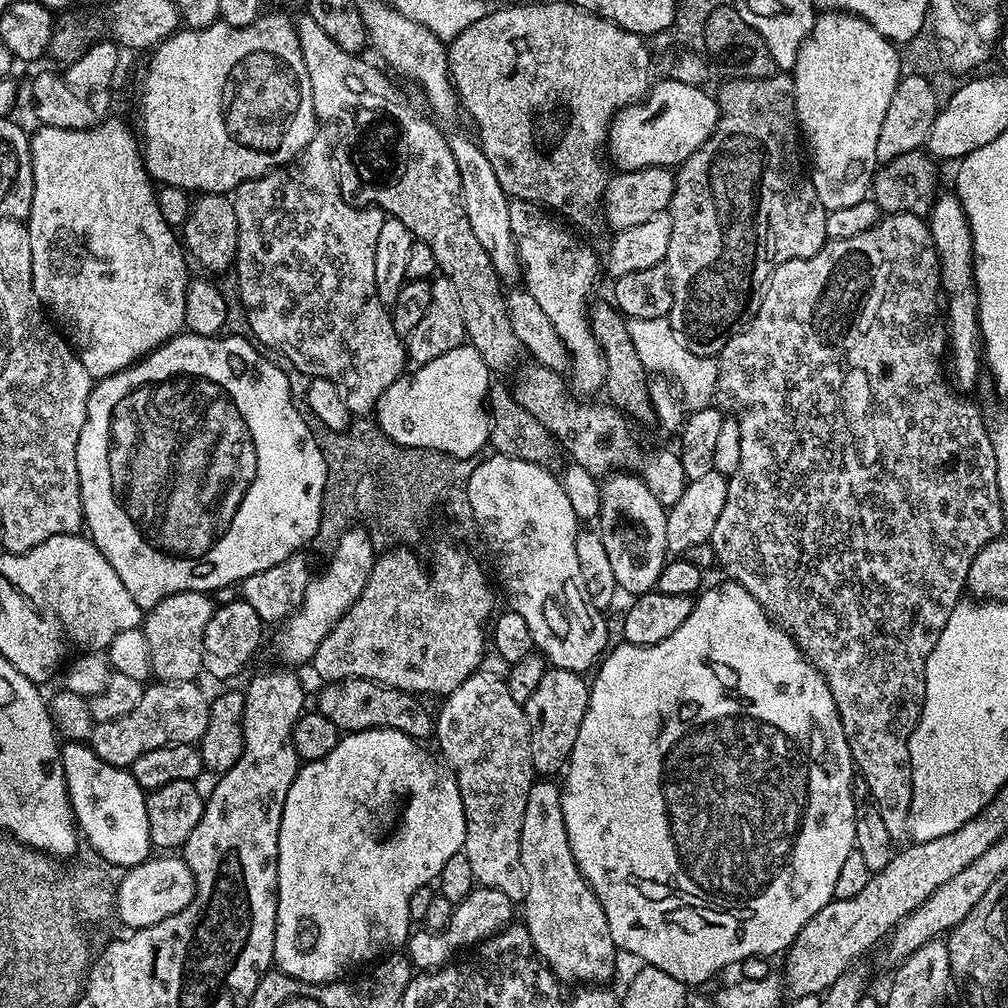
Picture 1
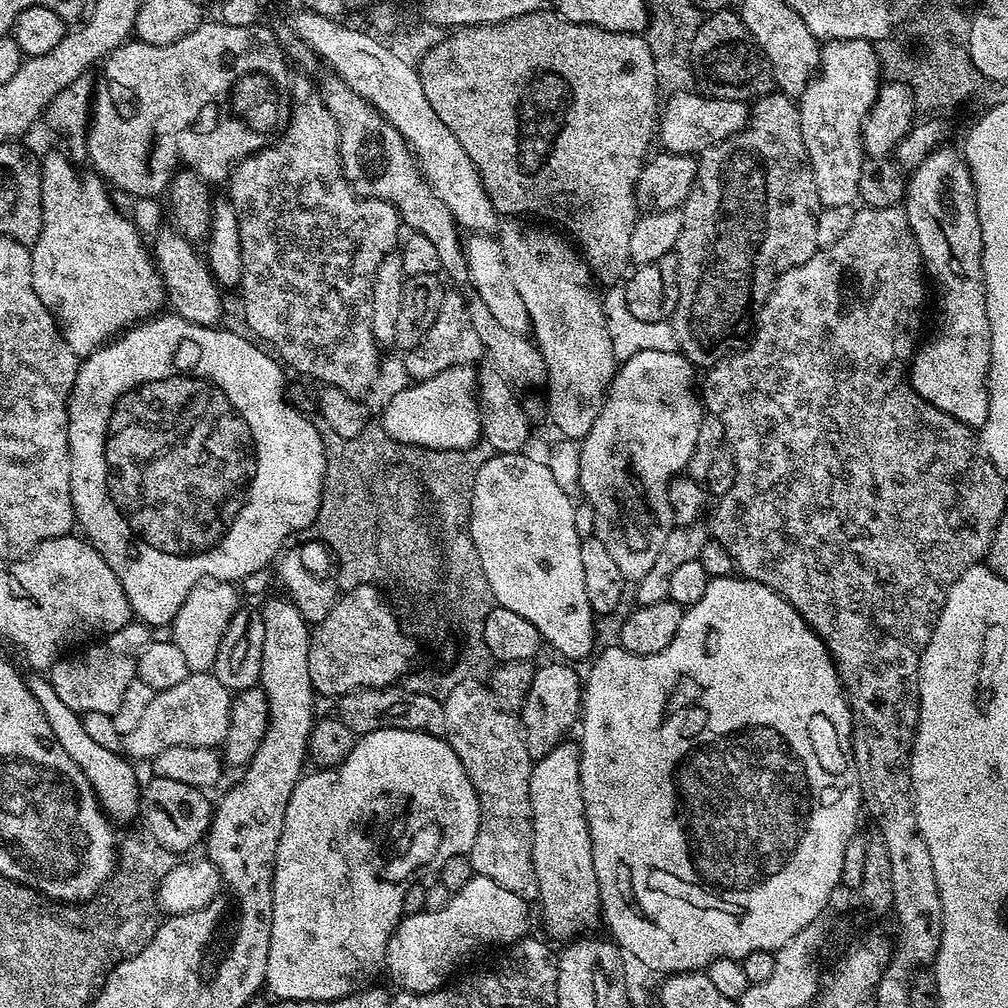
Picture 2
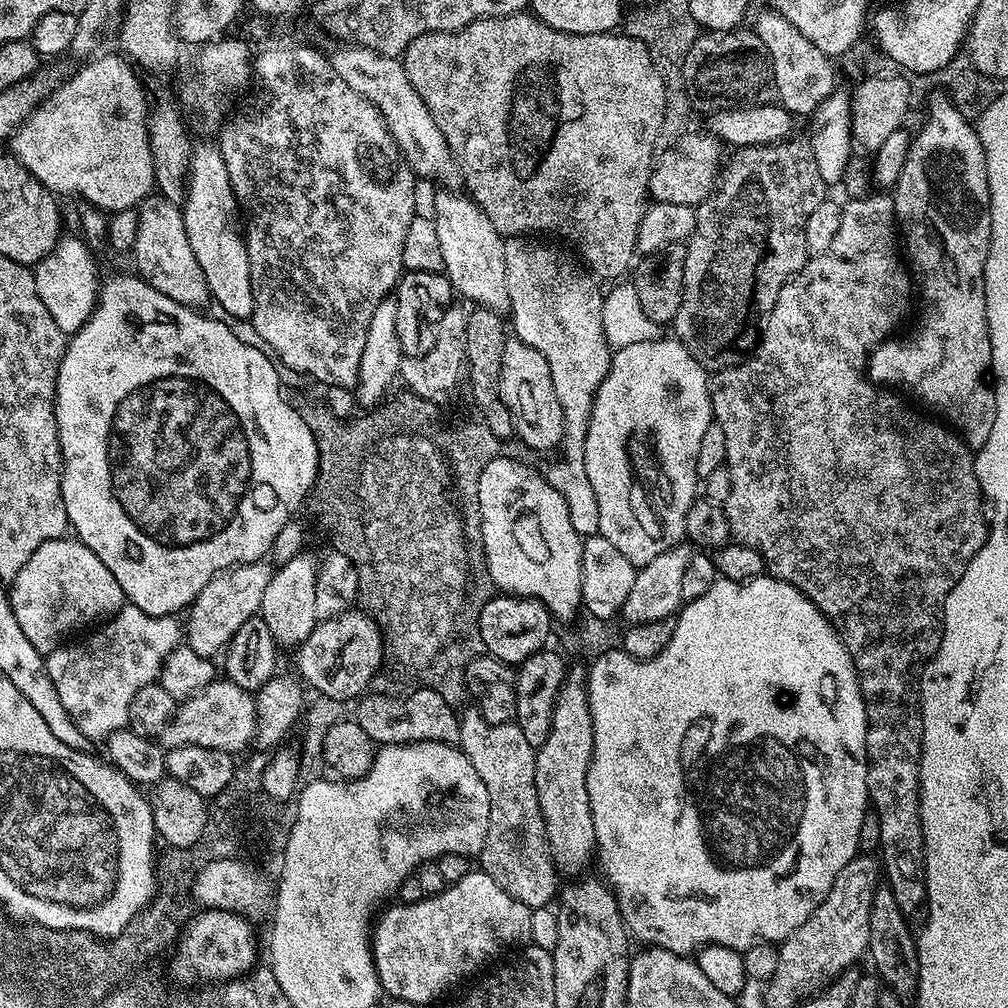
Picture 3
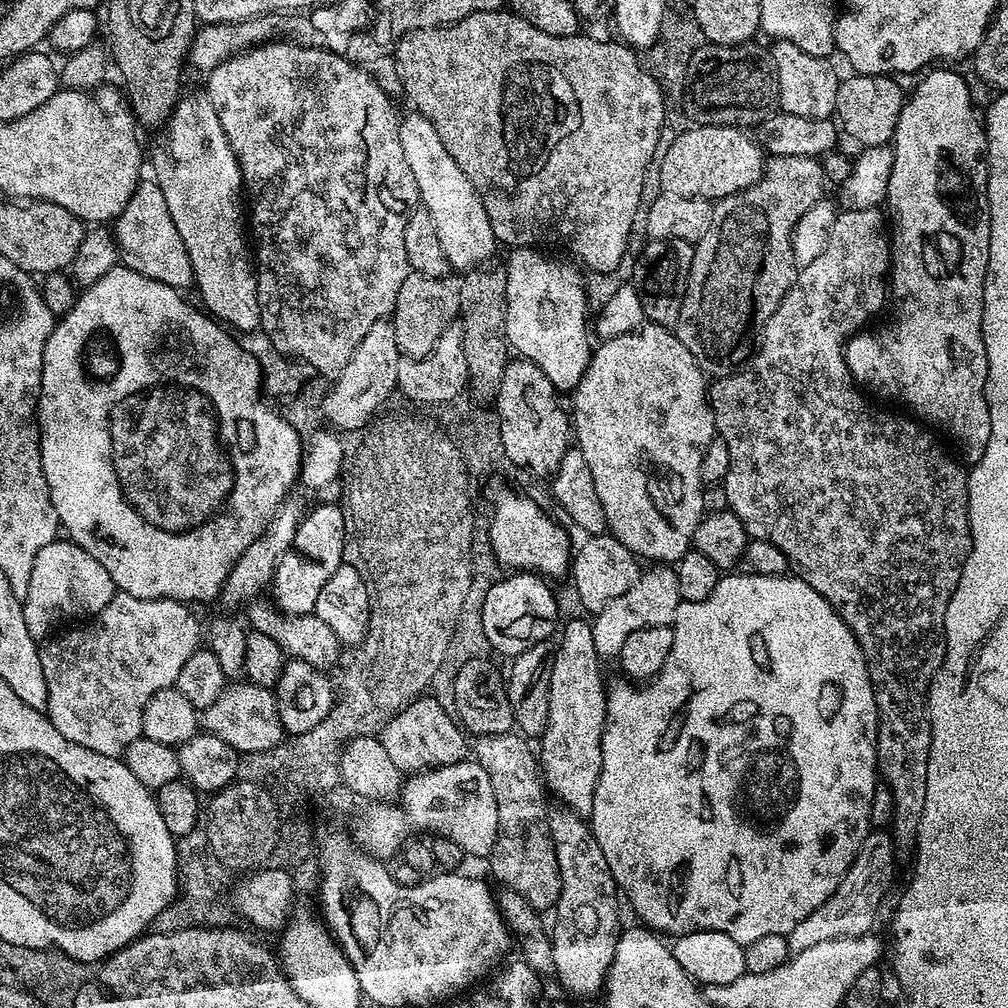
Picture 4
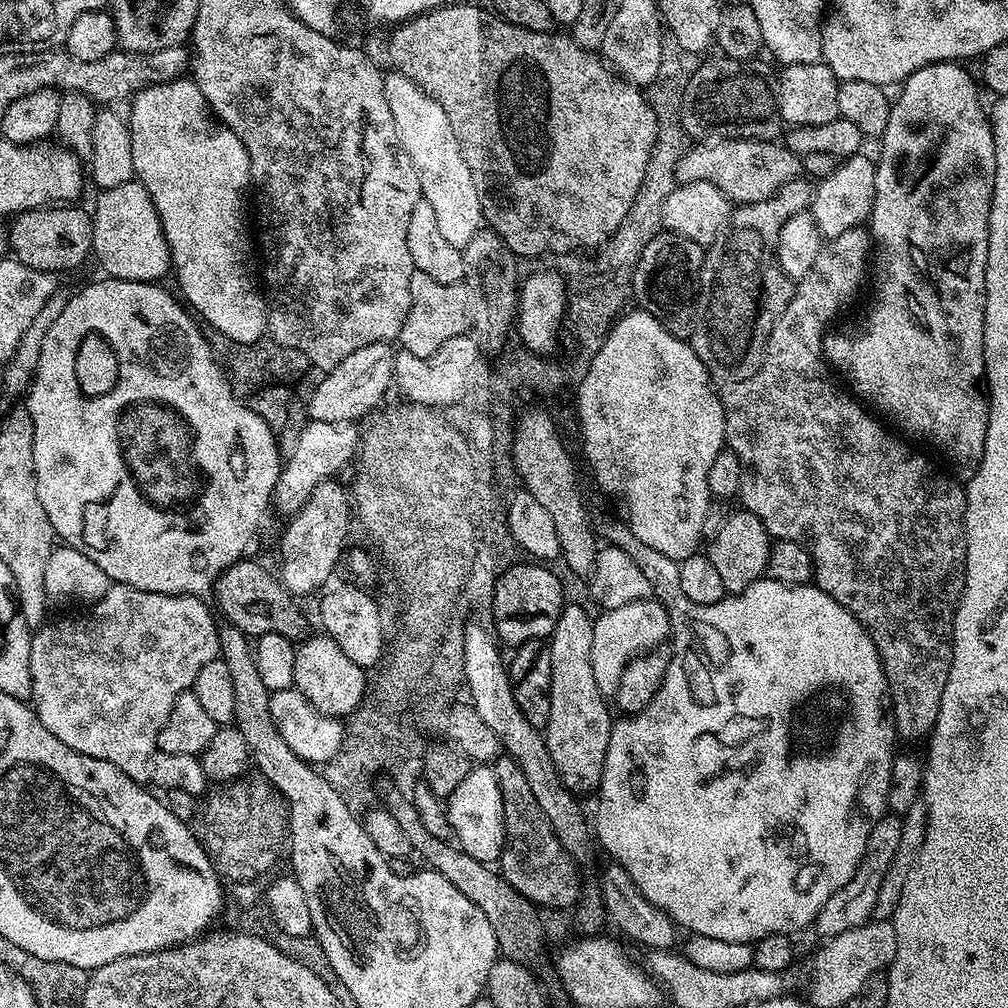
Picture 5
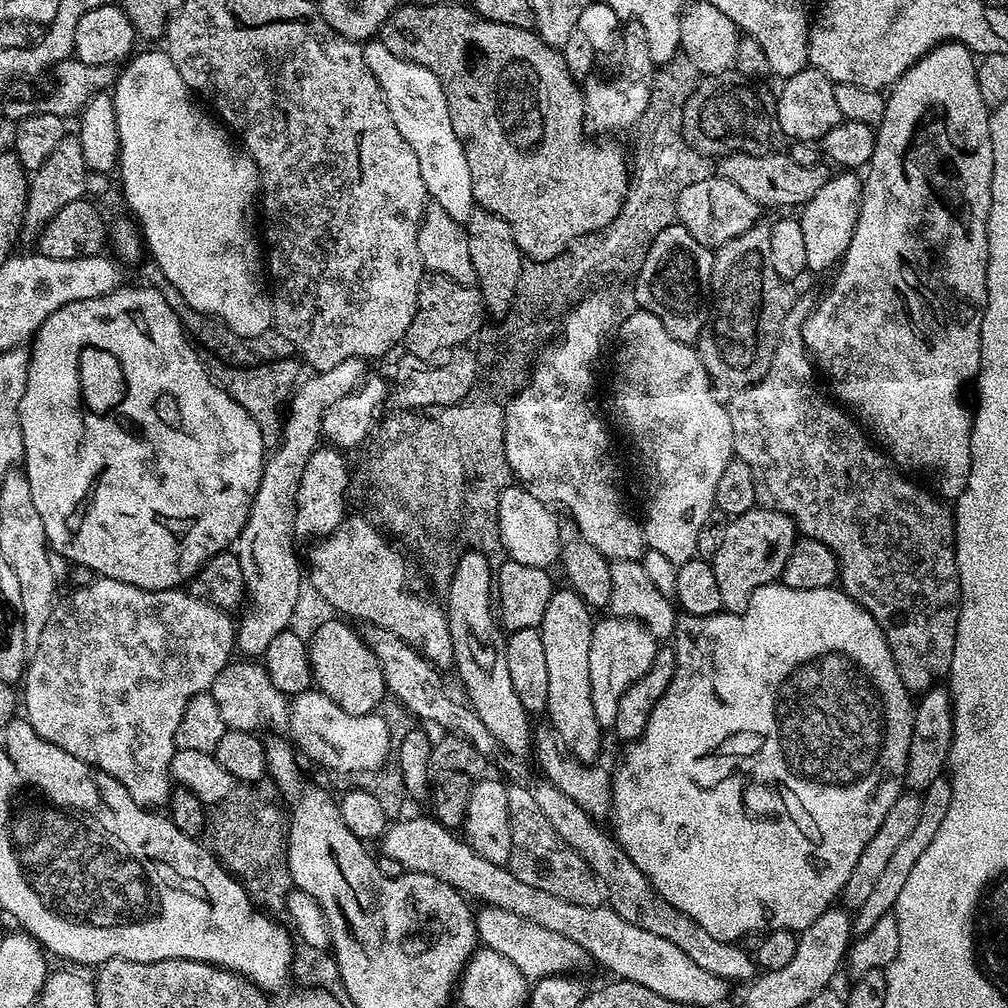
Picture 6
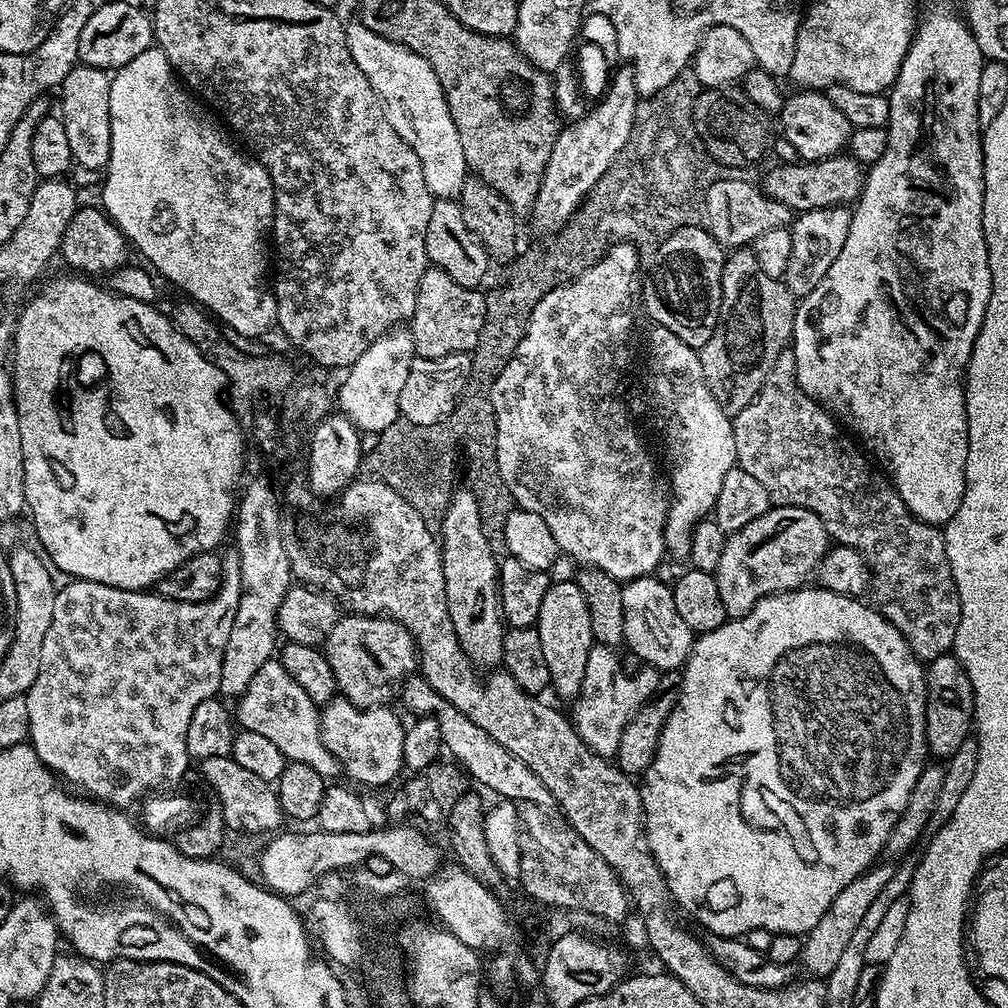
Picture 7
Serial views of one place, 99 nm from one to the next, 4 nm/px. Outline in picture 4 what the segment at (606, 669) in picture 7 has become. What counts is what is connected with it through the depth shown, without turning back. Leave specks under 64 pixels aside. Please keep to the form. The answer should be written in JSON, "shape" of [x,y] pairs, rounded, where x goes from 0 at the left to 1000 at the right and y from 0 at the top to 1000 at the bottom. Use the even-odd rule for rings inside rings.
{"shape":[[[647,562],[644,563],[647,563],[644,567],[643,564],[636,566],[629,581],[625,581],[625,585],[617,589],[617,593],[609,593],[605,601],[590,608],[586,621],[589,625],[589,641],[596,653],[614,652],[621,633],[625,633],[629,625],[637,625],[641,621],[670,620],[673,601],[677,597],[670,563]]]}

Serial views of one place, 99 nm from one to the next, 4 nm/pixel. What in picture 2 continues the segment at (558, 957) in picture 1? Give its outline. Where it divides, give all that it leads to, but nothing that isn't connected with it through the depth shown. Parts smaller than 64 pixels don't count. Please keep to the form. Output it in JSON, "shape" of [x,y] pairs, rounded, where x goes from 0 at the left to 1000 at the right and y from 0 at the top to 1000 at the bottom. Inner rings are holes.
{"shape":[[[571,736],[555,738],[528,759],[526,768],[526,804],[528,805],[528,854],[534,875],[534,898],[540,908],[540,921],[559,935],[578,930],[597,913],[593,871],[589,867],[589,851],[585,823],[579,811],[575,779],[575,740]]]}

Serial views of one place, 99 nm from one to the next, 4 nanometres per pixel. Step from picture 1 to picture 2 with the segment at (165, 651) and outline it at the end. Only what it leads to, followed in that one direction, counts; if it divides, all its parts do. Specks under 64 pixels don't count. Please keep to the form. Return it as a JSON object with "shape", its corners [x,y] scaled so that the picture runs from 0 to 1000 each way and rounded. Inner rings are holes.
{"shape":[[[199,575],[185,589],[177,609],[169,620],[169,634],[181,645],[188,668],[209,667],[212,653],[216,651],[216,641],[228,613],[240,602],[240,595],[234,588],[235,580],[225,575]]]}

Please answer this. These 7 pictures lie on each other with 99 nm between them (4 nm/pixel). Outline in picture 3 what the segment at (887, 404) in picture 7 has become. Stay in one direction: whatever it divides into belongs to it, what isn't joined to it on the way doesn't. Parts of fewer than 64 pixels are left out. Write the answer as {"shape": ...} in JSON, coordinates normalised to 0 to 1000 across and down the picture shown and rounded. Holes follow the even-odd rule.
{"shape":[[[926,94],[921,101],[921,120],[914,125],[910,135],[908,132],[904,136],[887,188],[891,226],[895,231],[900,261],[907,270],[909,265],[913,273],[911,294],[917,297],[917,311],[913,313],[909,337],[905,333],[898,337],[882,335],[862,349],[859,372],[866,381],[893,391],[902,389],[911,400],[922,405],[922,410],[930,409],[925,411],[938,413],[933,415],[947,426],[961,444],[970,446],[978,435],[982,435],[982,427],[986,427],[988,410],[987,388],[981,382],[979,385],[975,377],[984,360],[976,291],[976,265],[982,248],[982,188],[978,177],[978,151],[974,149],[972,133],[965,120],[954,114],[939,94]]]}

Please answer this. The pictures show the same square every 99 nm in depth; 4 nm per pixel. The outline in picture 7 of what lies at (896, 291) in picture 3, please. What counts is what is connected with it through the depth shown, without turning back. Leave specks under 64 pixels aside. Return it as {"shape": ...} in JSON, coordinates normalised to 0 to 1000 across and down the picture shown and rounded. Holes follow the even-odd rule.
{"shape":[[[786,348],[772,351],[772,359],[768,359],[764,371],[760,371],[756,387],[752,387],[747,397],[726,414],[726,426],[731,461],[760,482],[760,490],[767,501],[792,502],[812,510],[815,522],[829,540],[843,542],[856,554],[863,568],[863,591],[869,594],[868,602],[890,623],[895,633],[899,633],[910,655],[920,657],[941,650],[952,616],[952,590],[938,554],[936,527],[930,521],[912,516],[889,487],[865,488],[862,453],[857,453],[840,437],[840,432],[833,433],[834,422],[825,410],[808,400],[794,386]]]}

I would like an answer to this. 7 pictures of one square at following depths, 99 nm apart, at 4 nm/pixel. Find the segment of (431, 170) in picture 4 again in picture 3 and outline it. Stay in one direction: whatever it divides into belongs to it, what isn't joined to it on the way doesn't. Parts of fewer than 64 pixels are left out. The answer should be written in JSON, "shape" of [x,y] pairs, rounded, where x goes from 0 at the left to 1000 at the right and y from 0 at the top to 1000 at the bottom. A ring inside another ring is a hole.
{"shape":[[[437,190],[429,206],[435,241],[438,244],[440,270],[449,287],[455,293],[457,290],[461,299],[469,298],[469,303],[485,306],[488,310],[503,311],[506,307],[506,292],[500,259],[501,235],[490,228],[490,220],[482,216],[482,212],[463,192],[455,194],[452,190]]]}

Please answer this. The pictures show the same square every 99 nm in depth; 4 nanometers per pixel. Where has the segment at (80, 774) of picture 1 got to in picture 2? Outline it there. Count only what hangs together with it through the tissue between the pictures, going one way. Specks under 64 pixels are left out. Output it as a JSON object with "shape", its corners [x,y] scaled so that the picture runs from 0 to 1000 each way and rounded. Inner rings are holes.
{"shape":[[[32,669],[32,672],[29,670],[26,678],[30,688],[34,688],[42,708],[46,708],[46,716],[50,716],[50,724],[54,724],[54,732],[58,732],[62,744],[65,744],[65,748],[69,748],[69,752],[73,752],[73,756],[77,756],[77,760],[83,765],[107,813],[116,818],[127,817],[131,813],[134,814],[139,809],[141,778],[140,775],[135,775],[135,766],[130,762],[132,759],[118,745],[105,744],[105,740],[89,732],[80,707],[69,704],[69,700],[65,700],[65,696],[58,692],[51,674],[47,670]]]}

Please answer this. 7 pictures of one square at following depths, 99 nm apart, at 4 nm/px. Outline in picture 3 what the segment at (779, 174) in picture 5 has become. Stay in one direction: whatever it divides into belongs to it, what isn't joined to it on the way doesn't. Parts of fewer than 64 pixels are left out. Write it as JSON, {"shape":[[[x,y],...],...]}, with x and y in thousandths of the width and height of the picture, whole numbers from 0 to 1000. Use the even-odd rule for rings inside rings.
{"shape":[[[701,130],[694,132],[683,131],[668,141],[667,147],[663,147],[650,156],[649,166],[643,182],[644,195],[650,201],[673,200],[674,202],[693,202],[705,194],[710,188],[712,176],[716,170],[716,144],[709,135]]]}

